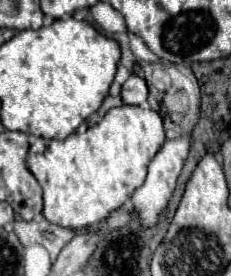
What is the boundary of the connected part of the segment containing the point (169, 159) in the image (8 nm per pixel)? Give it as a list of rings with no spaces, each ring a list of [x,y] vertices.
[[[181,135],[177,139],[167,139],[163,143],[163,147],[159,149],[159,153],[151,159],[149,163],[149,173],[143,181],[143,185],[139,189],[135,189],[133,193],[133,213],[139,215],[141,225],[155,225],[159,213],[167,207],[167,201],[171,199],[175,185],[177,185],[177,177],[185,165],[185,159],[189,155],[189,147],[191,147],[191,135]]]

